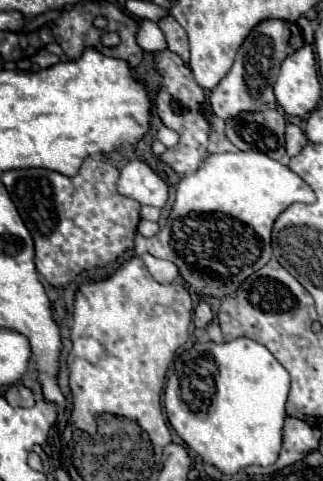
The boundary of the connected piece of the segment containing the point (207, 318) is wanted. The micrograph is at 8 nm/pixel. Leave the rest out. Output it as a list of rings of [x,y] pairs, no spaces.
[[[201,296],[199,304],[197,304],[197,308],[195,308],[195,314],[193,314],[193,322],[195,322],[195,326],[205,328],[205,326],[211,322],[211,318],[213,318],[213,314],[211,314],[211,306],[209,306],[207,298]]]

